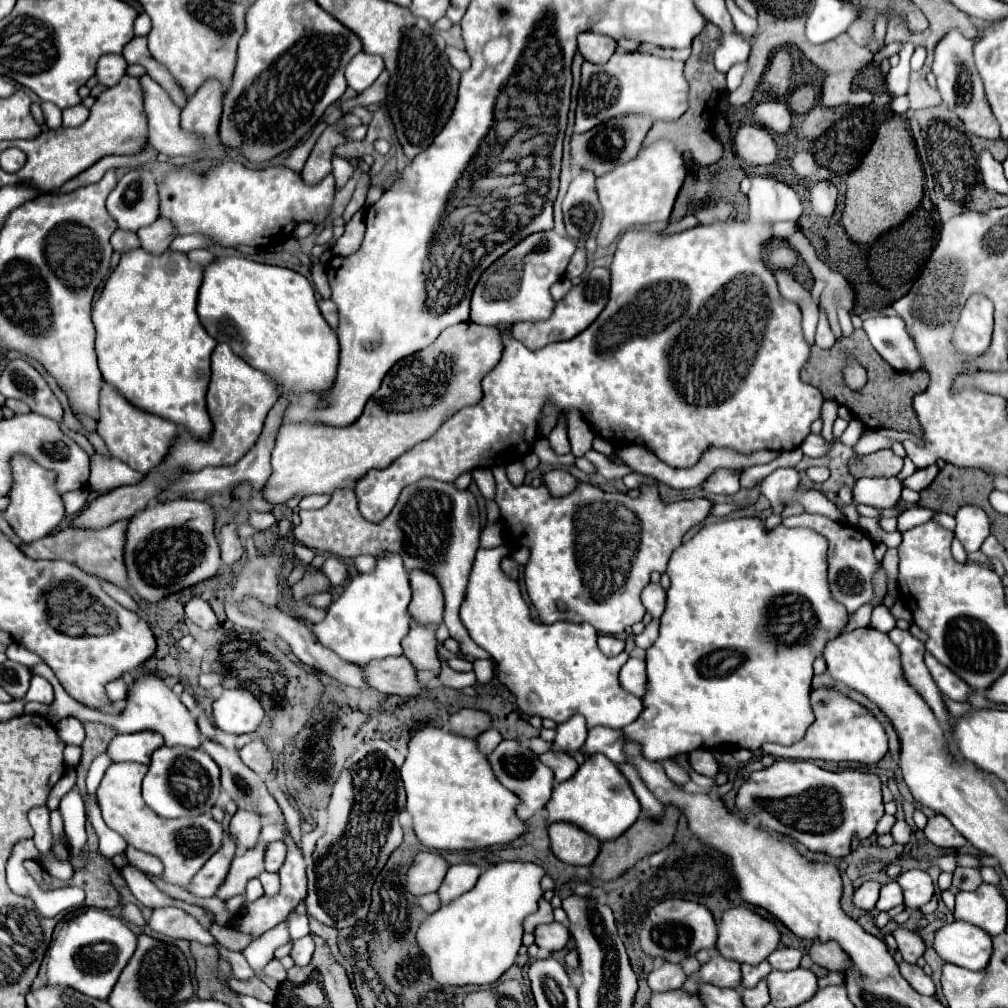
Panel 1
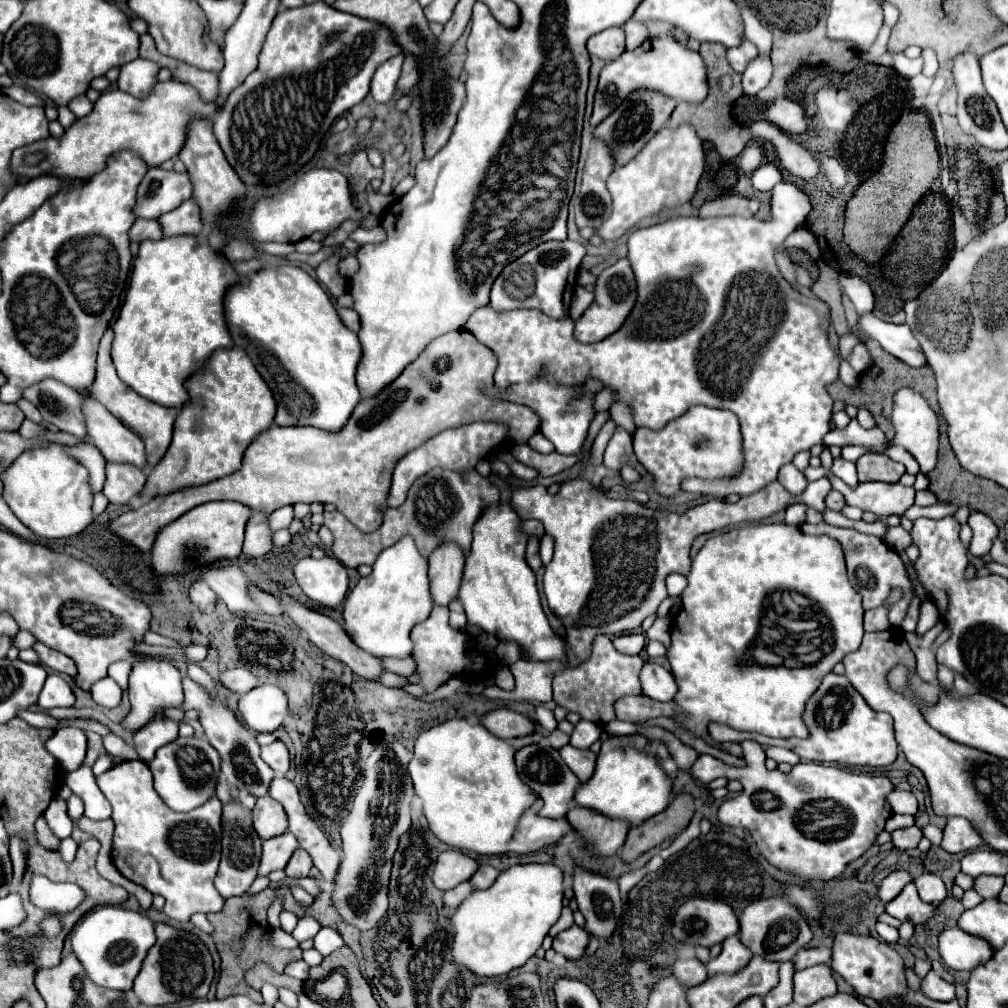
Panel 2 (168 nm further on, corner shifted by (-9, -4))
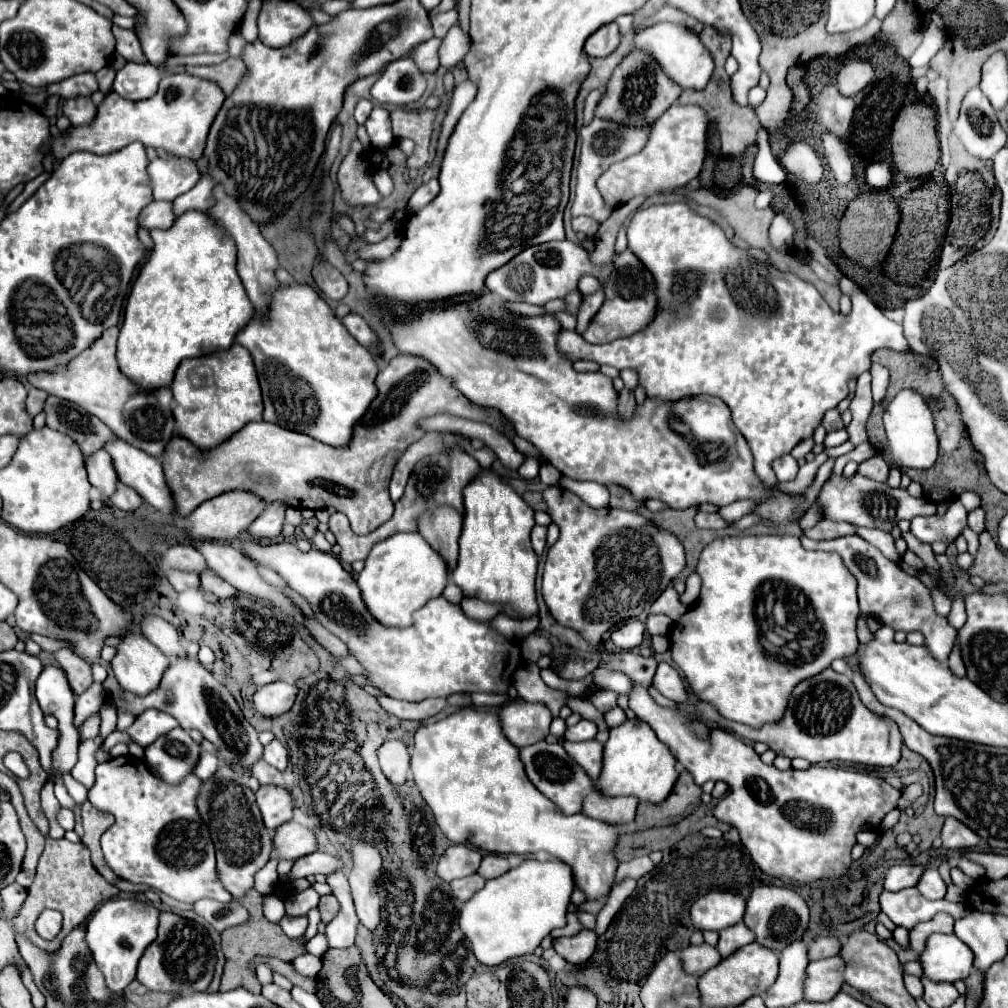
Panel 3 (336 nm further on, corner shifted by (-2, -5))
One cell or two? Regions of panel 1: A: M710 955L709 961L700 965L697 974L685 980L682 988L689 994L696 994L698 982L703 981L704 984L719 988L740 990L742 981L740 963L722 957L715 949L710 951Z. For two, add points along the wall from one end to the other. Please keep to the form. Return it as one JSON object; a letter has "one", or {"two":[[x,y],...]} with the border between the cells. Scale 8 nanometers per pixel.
{"A":"one"}

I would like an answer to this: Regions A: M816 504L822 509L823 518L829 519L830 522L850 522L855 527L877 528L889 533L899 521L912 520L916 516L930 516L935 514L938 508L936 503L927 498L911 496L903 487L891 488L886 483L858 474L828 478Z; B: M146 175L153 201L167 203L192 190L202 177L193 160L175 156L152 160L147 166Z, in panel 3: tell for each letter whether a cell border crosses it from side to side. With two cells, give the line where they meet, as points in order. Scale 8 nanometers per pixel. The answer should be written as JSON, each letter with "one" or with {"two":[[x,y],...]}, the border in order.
{"A":"one","B":"one"}

